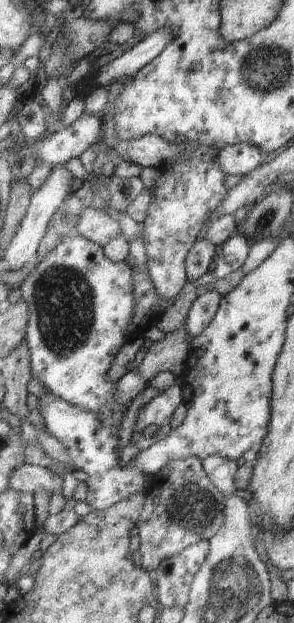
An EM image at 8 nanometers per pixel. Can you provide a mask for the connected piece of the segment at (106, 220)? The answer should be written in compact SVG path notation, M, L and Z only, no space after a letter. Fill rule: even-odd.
M86 207L82 212L76 229L76 233L80 233L101 245L108 244L112 236L122 234L118 220L114 220L112 216L102 210L89 207Z

